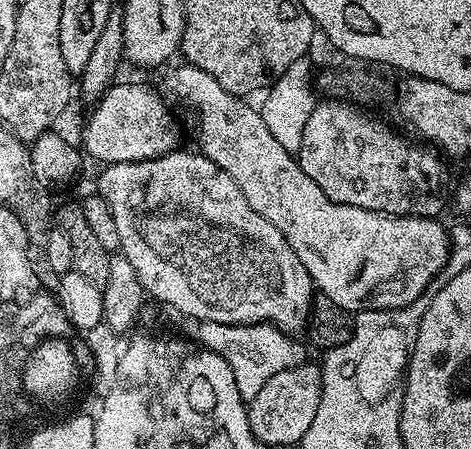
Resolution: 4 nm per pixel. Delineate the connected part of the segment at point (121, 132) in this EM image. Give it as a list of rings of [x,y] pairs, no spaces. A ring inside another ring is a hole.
[[[115,82],[93,104],[94,112],[82,131],[85,154],[99,159],[99,164],[109,165],[124,161],[144,161],[179,150],[178,127],[166,108],[167,100],[157,90],[142,83]]]

